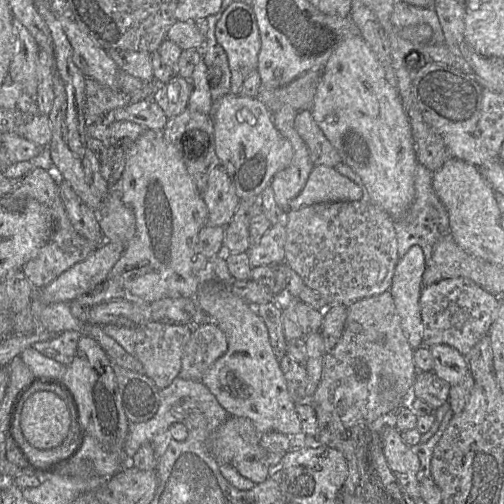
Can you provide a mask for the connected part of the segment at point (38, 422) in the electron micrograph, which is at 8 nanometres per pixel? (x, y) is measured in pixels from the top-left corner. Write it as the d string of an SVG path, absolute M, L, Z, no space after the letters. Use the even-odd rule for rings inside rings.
M37 391L30 395L20 412L20 426L25 439L41 450L59 446L71 426L68 406L66 398L51 391Z

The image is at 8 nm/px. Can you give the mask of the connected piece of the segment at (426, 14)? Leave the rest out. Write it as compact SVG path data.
M396 1L390 19L398 30L409 26L428 25L432 29L430 42L433 44L444 44L442 28L437 13L433 8L416 7Z

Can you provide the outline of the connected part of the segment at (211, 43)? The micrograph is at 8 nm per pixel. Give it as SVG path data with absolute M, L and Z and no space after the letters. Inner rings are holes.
M223 12L206 17L208 33L203 45L202 56L207 68L207 80L213 101L228 94L231 86L231 71L224 49L216 40L215 27Z

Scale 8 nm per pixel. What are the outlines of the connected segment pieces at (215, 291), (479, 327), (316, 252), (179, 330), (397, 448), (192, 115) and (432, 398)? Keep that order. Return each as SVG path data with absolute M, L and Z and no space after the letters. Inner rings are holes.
M209 271L205 275L205 280L199 285L194 298L198 307L208 316L210 321L215 323L225 333L228 342L225 354L219 357L206 371L201 382L216 397L229 416L250 419L260 434L277 431L288 436L293 436L301 432L301 422L296 411L296 404L287 389L279 360L275 356L270 343L268 329L255 311L254 306L234 295L230 291L229 285L224 285L218 281Z
M451 278L423 287L419 303L423 323L422 346L430 348L433 345L446 344L467 356L489 334L496 318L498 297L467 278Z
M323 202L289 210L284 262L330 305L345 305L390 290L400 258L395 221L370 202Z
M148 322L135 326L134 356L140 361L146 376L151 378L159 389L169 386L175 378L179 377L184 348L192 334L192 327L186 324L165 322Z
M393 423L386 424L383 428L382 440L388 466L400 486L413 500L420 497L420 482L417 479L420 467L418 456L404 443L401 432Z
M188 107L181 114L168 118L162 134L166 141L175 144L180 149L187 171L194 179L199 193L203 195L211 171L220 164L215 150L211 116Z
M433 371L418 372L411 389L411 397L426 402L435 411L448 401L451 387Z

